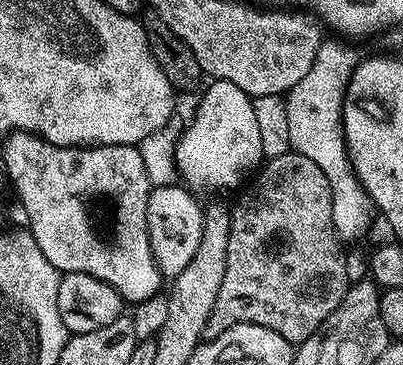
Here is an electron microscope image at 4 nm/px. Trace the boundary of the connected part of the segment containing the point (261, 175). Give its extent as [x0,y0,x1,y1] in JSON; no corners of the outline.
[204,152,349,344]

